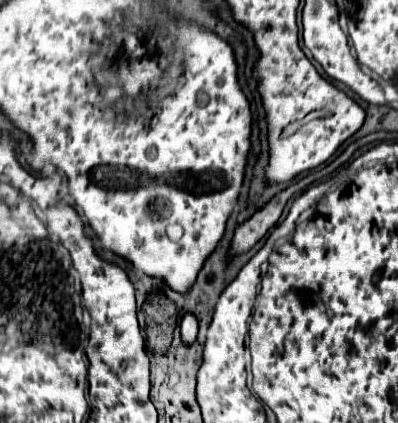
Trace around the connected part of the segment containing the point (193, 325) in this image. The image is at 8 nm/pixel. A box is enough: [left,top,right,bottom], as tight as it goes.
[180,314,198,344]

